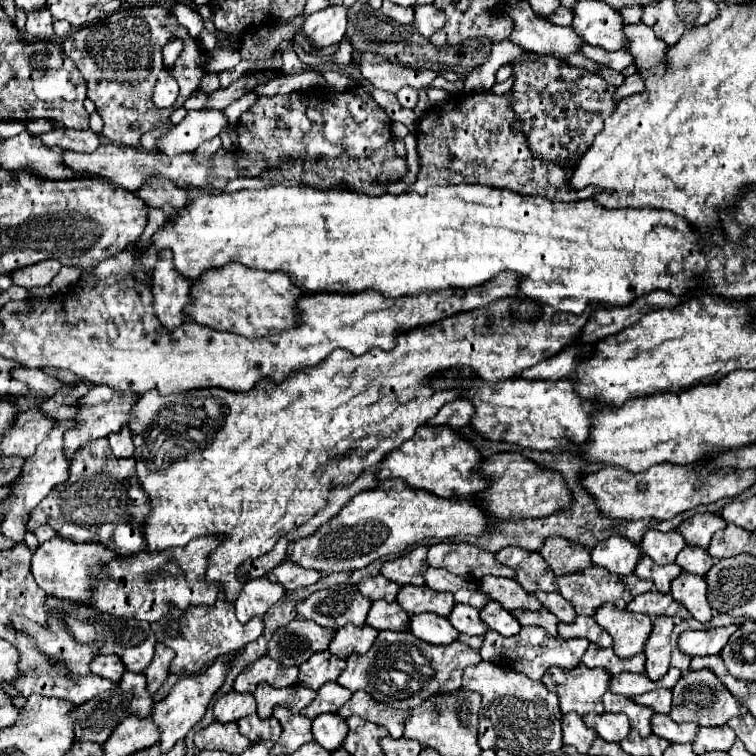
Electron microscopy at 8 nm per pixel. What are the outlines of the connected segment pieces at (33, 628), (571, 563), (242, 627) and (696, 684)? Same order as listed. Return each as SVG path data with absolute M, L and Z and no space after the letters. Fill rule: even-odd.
M52 614L46 616L46 618L48 618L50 628L42 628L36 622L30 622L22 616L12 618L12 624L14 624L14 628L28 632L46 656L62 660L66 664L66 668L70 670L70 674L74 674L74 676L88 674L90 672L88 666L90 666L92 658L98 654L100 644L80 646L72 636L68 636L62 620L54 618Z
M550 536L550 540L546 540L544 546L540 548L540 554L556 576L574 574L592 564L590 554L582 544L574 544L560 536L558 538Z
M220 594L220 598L212 606L202 604L186 612L172 608L172 612L168 612L162 620L154 622L150 628L154 628L158 642L170 646L176 652L170 674L178 674L178 672L198 674L208 664L212 664L218 656L242 650L248 642L254 642L262 634L264 622L262 618L252 618L248 624L240 624L234 616L234 604L226 602Z
M688 670L672 688L674 700L670 718L676 722L694 722L698 726L724 726L734 716L744 716L748 710L734 700L730 690L710 670Z

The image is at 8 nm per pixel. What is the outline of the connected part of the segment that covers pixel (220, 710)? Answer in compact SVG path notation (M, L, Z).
M230 690L228 694L222 694L214 704L214 716L222 724L236 722L250 714L256 714L256 700L252 694L240 694Z

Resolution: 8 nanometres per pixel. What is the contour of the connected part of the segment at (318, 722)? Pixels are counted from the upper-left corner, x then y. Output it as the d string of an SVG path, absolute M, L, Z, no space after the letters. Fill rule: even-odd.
M322 714L312 720L312 734L322 748L334 752L336 748L342 746L348 734L348 724L338 714Z

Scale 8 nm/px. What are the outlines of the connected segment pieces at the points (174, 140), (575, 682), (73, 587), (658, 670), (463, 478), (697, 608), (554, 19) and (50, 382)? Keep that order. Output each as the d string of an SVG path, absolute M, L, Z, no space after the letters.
M190 110L180 124L172 126L156 140L156 148L166 156L194 152L202 142L218 136L226 126L228 118L220 110Z
M578 664L578 668L564 670L564 668L548 668L542 676L544 686L558 694L560 710L576 712L580 716L584 714L604 714L602 696L610 688L610 672L604 672L604 668L588 668L584 664Z
M52 538L38 546L38 550L32 556L30 572L38 586L42 586L48 594L54 594L58 598L70 598L78 602L88 602L92 598L92 590L100 580L108 578L106 564L114 558L120 558L116 552L106 550L104 544L88 542L88 544L76 544L62 538Z
M658 616L652 620L650 638L644 644L646 654L646 676L650 680L660 680L670 668L670 634L672 634L672 618Z
M422 426L410 440L406 440L406 444L394 448L384 456L384 460L376 468L376 478L380 482L386 478L402 478L410 486L416 486L440 498L462 498L462 496L466 498L486 488L488 480L484 480L474 472L474 468L480 466L480 462L482 462L480 452L474 448L472 442L464 440L456 430L442 426L438 428Z
M682 572L678 578L672 580L670 594L676 602L684 604L698 622L702 624L710 622L712 614L710 614L710 604L706 600L706 582L702 576Z
M560 6L554 14L550 14L550 16L542 16L542 14L536 14L536 16L540 16L540 18L544 18L544 20L548 20L548 22L552 22L552 24L560 24L560 26L570 26L570 20L572 20L572 14L570 14L570 10L566 8L566 6Z
M16 368L14 370L14 378L24 380L24 384L28 384L30 390L38 390L38 392L46 392L46 394L54 394L62 388L68 388L68 384L60 382L58 378L42 372L40 368Z

